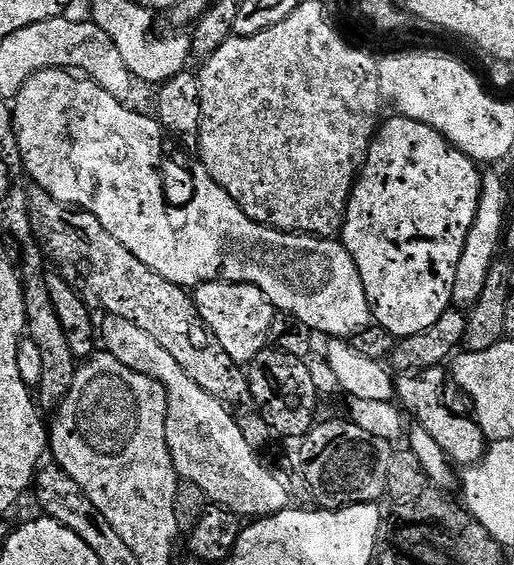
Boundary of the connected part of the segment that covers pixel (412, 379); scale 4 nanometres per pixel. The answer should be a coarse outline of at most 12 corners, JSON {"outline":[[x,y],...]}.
{"outline":[[443,367],[394,380],[402,410],[452,464],[478,463],[489,446],[474,418],[443,400]]}

